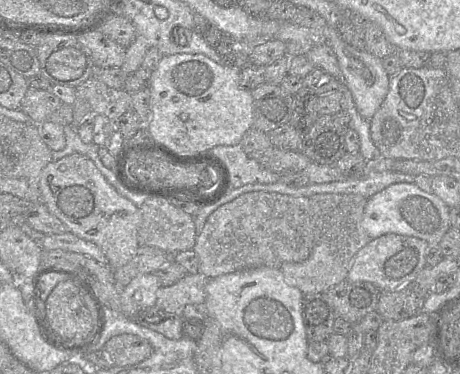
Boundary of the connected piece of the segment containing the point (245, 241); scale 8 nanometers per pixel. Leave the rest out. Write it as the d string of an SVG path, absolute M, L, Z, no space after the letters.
M257 191L242 194L213 211L197 235L193 250L199 259L199 272L210 279L247 269L303 262L310 256L313 244L309 198Z

